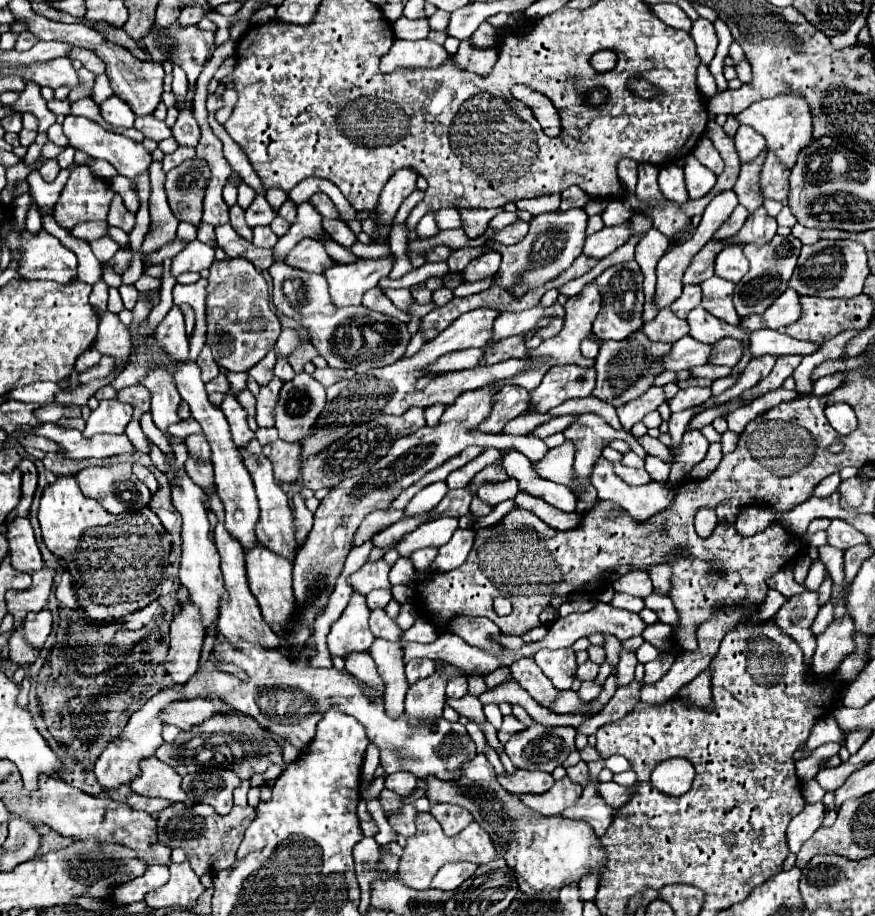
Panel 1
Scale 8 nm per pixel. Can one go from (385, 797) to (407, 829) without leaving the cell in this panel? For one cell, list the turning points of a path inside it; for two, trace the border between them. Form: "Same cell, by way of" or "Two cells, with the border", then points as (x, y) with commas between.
Two cells, with the border (388, 819), (391, 819), (392, 815), (400, 813), (400, 811), (402, 811), (402, 807), (404, 804)

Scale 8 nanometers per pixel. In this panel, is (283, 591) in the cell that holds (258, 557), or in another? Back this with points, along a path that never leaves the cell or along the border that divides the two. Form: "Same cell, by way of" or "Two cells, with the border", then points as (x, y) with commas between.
Same cell, by way of (270, 574)

